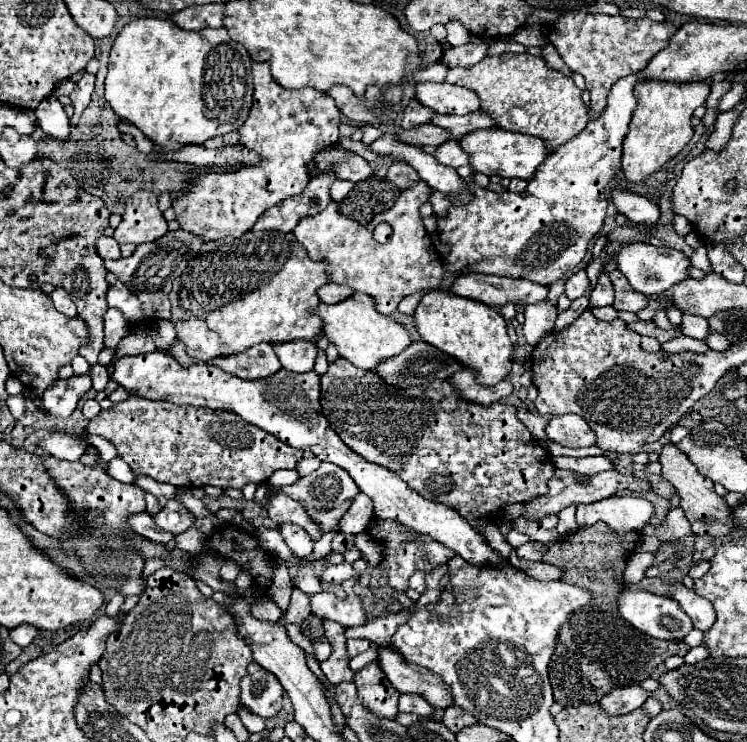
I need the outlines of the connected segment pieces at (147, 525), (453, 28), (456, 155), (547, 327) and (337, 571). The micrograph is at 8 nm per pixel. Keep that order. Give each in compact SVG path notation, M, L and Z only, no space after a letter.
M140 512L136 516L130 516L130 526L136 534L140 534L142 538L150 540L150 542L170 542L172 540L172 534L170 532L164 532L162 528L158 528L152 520L152 516L148 512Z
M458 22L446 24L446 30L448 30L448 44L450 46L464 46L464 44L478 44L480 42L472 34L468 34L466 28Z
M448 140L444 144L440 144L434 152L434 158L450 168L458 168L458 166L466 166L468 164L468 154L458 146L456 140Z
M542 300L538 304L528 304L524 316L524 338L530 346L536 346L542 340L542 336L546 336L552 330L554 320L558 316L558 308L552 300Z
M332 564L320 572L320 580L326 584L340 584L340 582L354 578L354 576L358 576L358 572L350 564L338 564L338 566Z

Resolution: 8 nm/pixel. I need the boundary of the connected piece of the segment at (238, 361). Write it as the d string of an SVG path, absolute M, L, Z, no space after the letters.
M258 344L240 352L236 356L224 356L210 360L210 364L220 366L224 372L230 372L244 380L258 380L276 374L282 366L270 344Z

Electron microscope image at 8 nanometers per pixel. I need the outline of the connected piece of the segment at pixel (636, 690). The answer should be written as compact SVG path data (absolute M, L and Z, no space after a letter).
M632 684L632 686L624 686L624 688L610 692L608 696L604 696L600 700L600 704L610 716L620 716L620 714L628 714L628 712L640 708L648 696L650 694L642 686Z

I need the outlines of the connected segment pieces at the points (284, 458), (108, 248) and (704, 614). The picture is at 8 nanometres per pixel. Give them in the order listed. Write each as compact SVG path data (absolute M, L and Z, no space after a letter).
M130 396L124 402L114 404L110 410L102 410L94 420L88 422L86 432L98 434L112 442L122 458L134 472L134 476L150 476L156 482L166 482L176 488L202 488L206 484L220 488L242 488L248 482L262 484L276 470L292 470L302 458L302 450L292 448L276 436L264 432L258 426L244 422L234 412L212 410L212 416L204 416L206 408L198 406L176 406L172 402L152 402L140 396Z
M98 238L96 240L96 252L104 260L106 258L112 258L112 260L120 258L120 246L118 246L118 242L114 238Z
M674 584L670 592L672 592L672 598L682 606L682 610L692 618L694 628L706 632L714 624L714 606L706 598L694 594L682 584Z

